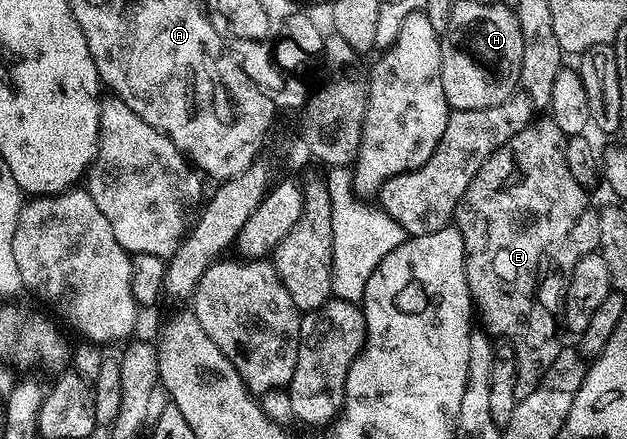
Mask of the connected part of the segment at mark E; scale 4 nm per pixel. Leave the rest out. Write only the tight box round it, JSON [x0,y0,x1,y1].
[455,119,600,401]

